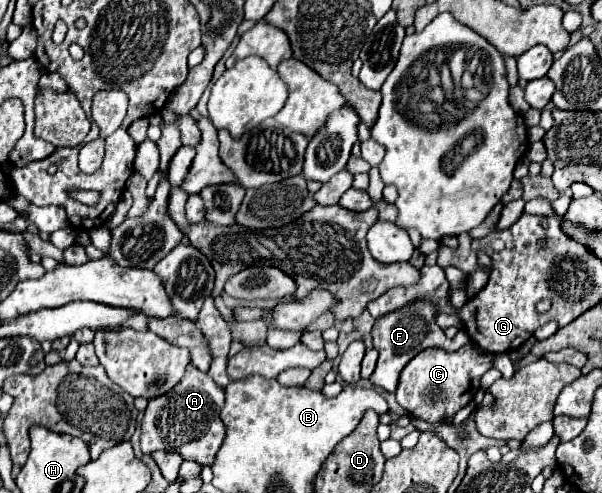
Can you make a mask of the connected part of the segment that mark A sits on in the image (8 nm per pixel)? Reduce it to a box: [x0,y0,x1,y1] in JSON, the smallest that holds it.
[140,364,226,466]

